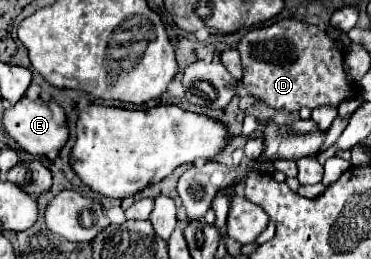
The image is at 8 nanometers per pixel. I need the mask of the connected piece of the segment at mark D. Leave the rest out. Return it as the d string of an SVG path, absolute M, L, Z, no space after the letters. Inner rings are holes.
M281 19L269 27L255 27L241 39L237 51L241 53L243 71L245 71L241 85L249 95L263 99L273 109L299 111L301 107L309 107L309 109L317 109L325 105L337 107L339 103L355 97L355 85L347 79L347 73L343 69L345 51L337 49L335 41L315 25L307 25L295 19Z

